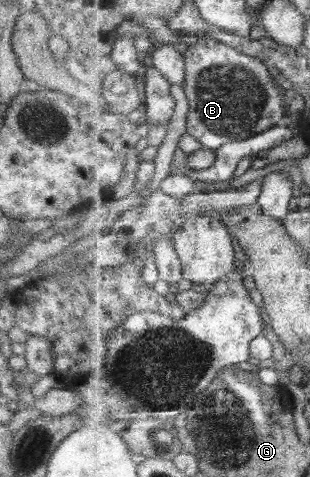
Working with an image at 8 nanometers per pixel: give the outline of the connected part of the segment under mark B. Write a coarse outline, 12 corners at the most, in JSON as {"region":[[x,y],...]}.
{"region":[[212,36],[184,52],[187,133],[218,151],[284,127],[276,80]]}

